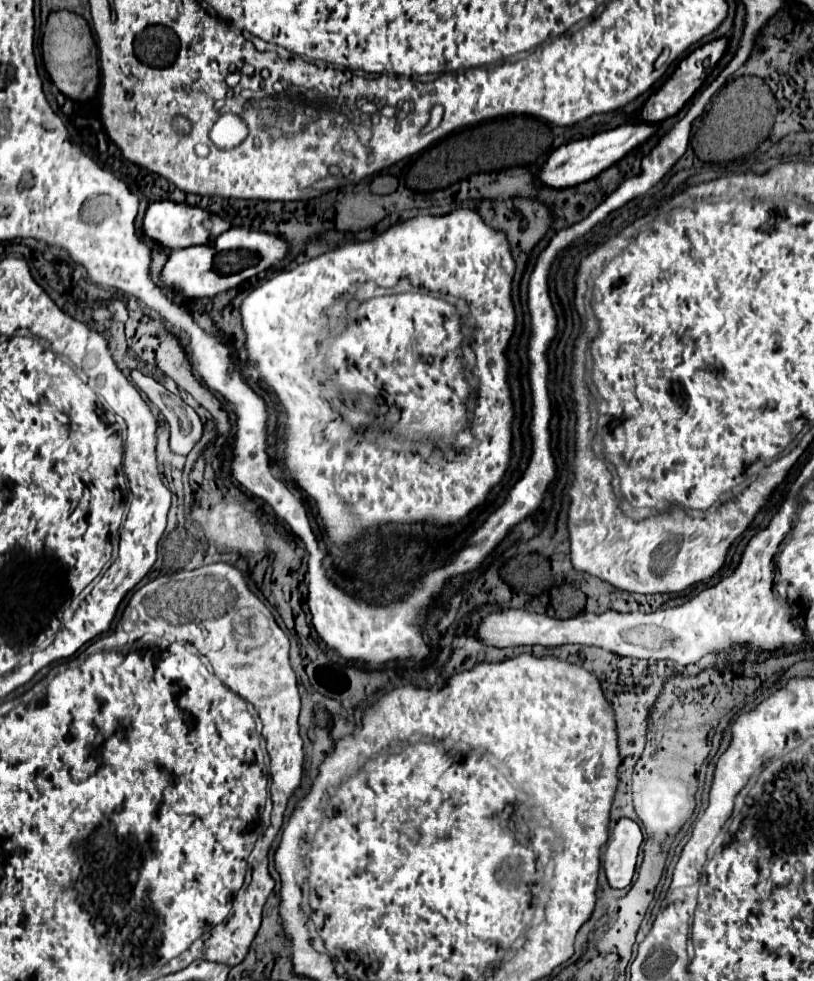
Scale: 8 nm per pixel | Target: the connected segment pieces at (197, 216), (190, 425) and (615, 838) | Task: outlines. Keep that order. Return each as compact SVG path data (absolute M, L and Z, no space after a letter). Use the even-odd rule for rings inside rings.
M156 201L150 203L142 221L142 231L148 239L158 241L160 245L168 247L168 249L184 249L188 245L204 245L208 243L212 237L220 235L224 229L228 229L228 223L222 221L216 215L210 215L206 211L202 211L199 207L188 207L182 203L172 203L172 201ZM210 219L212 221L212 229L208 229L204 225L204 221Z
M134 369L130 373L134 385L146 393L146 397L160 409L160 413L164 415L168 429L170 429L170 449L176 455L188 455L194 447L194 443L200 439L202 435L202 421L200 417L194 413L192 407L188 407L178 395L170 393L152 377L142 375L138 369Z
M620 819L612 831L612 839L604 853L604 869L608 883L616 889L624 889L630 885L632 875L636 871L638 851L644 837L636 821Z

